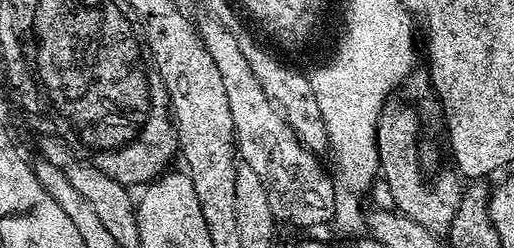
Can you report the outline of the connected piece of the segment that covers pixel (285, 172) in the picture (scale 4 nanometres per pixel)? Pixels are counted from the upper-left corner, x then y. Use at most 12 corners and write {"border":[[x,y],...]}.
{"border":[[197,33],[229,96],[238,157],[276,221],[330,223],[337,186],[262,90],[236,34]]}

